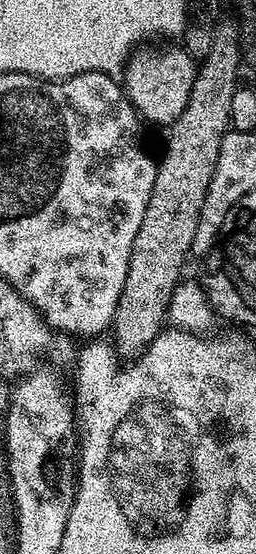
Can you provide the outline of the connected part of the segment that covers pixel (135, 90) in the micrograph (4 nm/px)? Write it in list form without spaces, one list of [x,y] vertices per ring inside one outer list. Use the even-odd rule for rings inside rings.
[[[152,46],[141,47],[128,57],[122,73],[122,87],[132,107],[147,123],[149,120],[152,124],[170,126],[178,118],[178,114],[186,110],[186,102],[190,102],[198,64],[183,47],[148,47]]]

